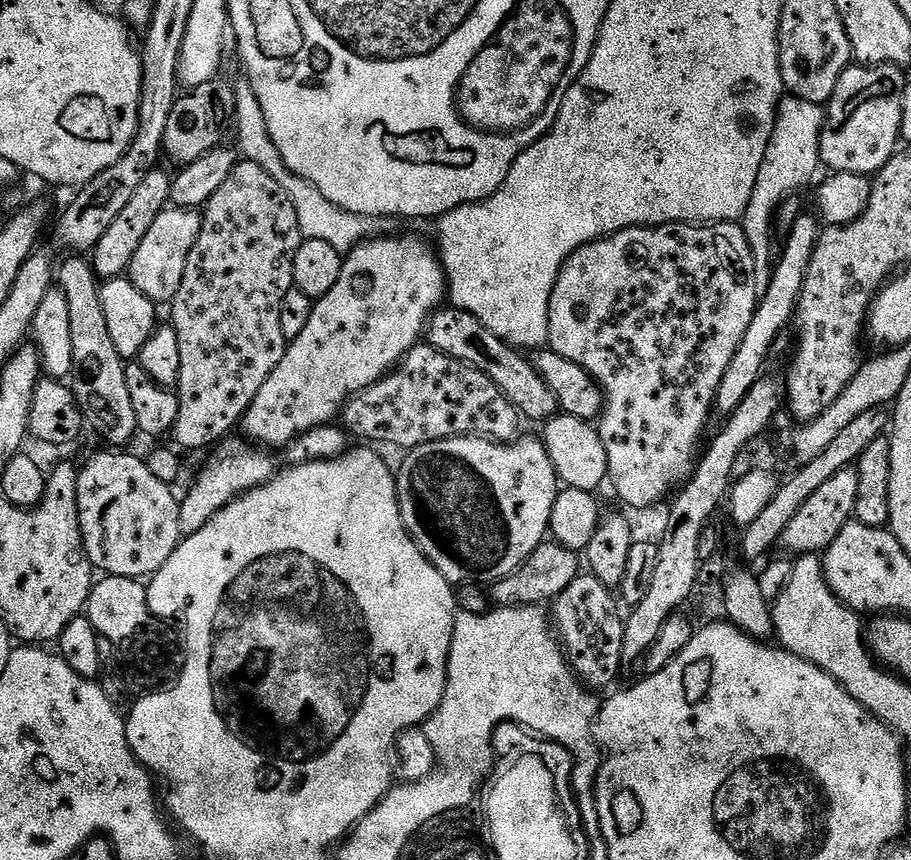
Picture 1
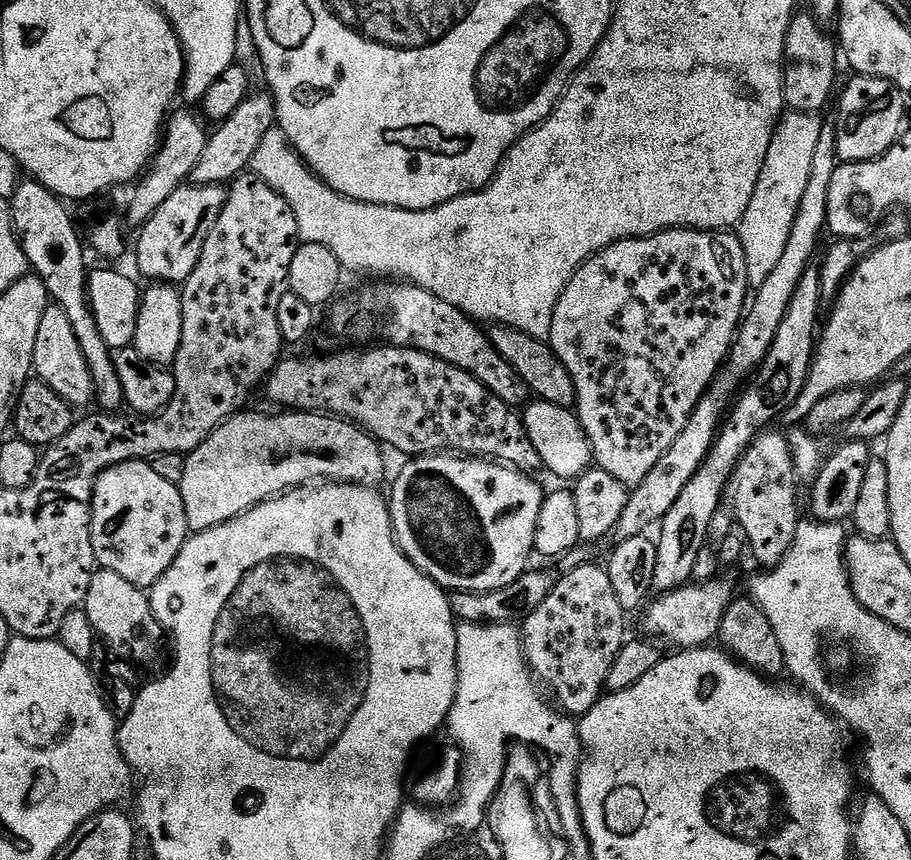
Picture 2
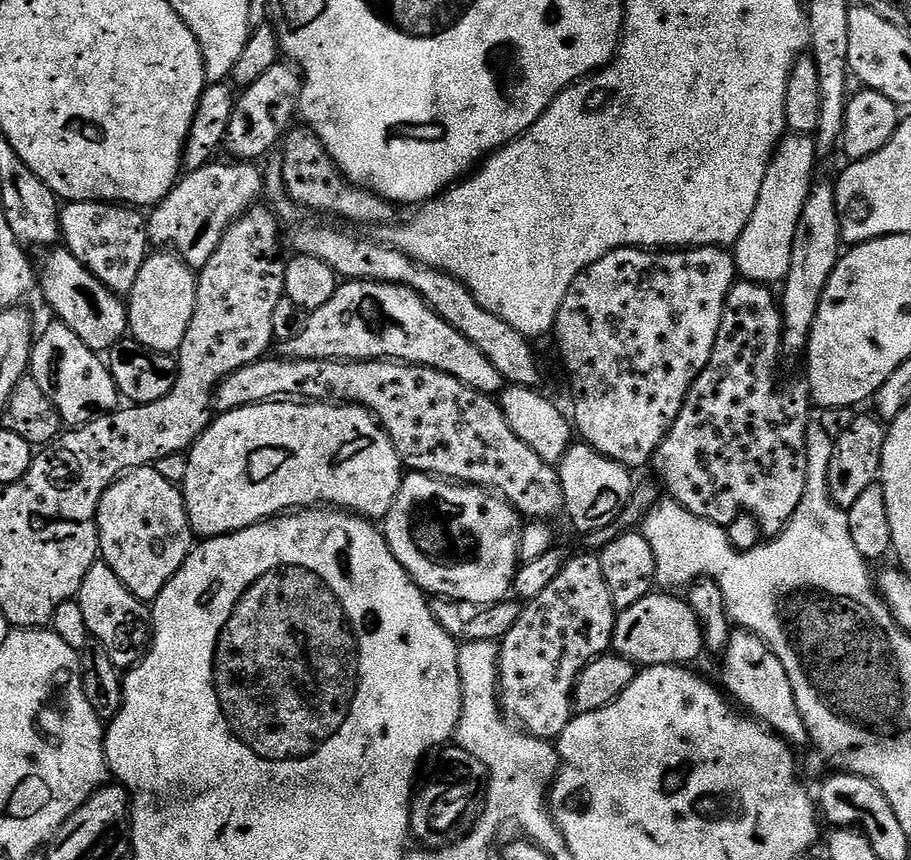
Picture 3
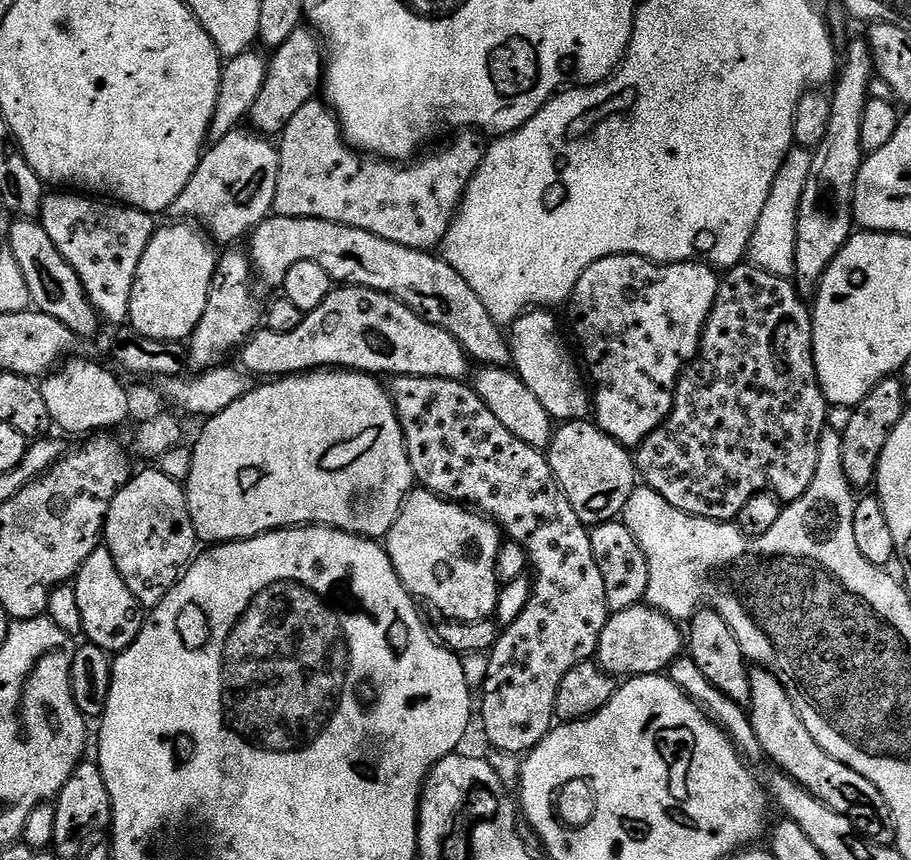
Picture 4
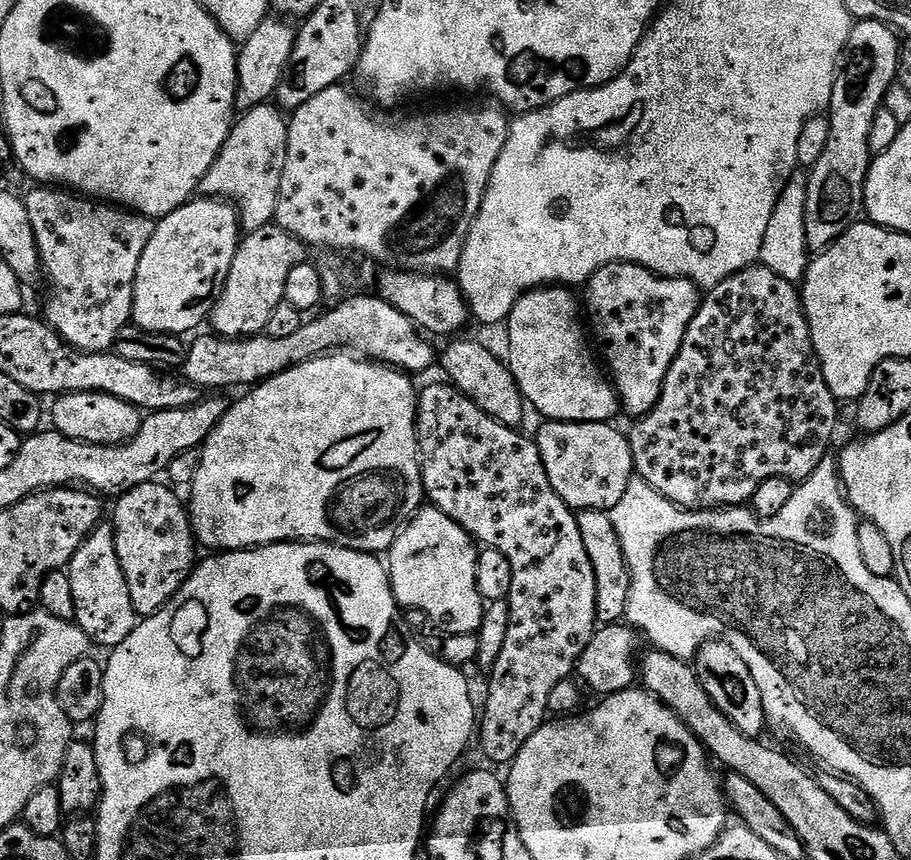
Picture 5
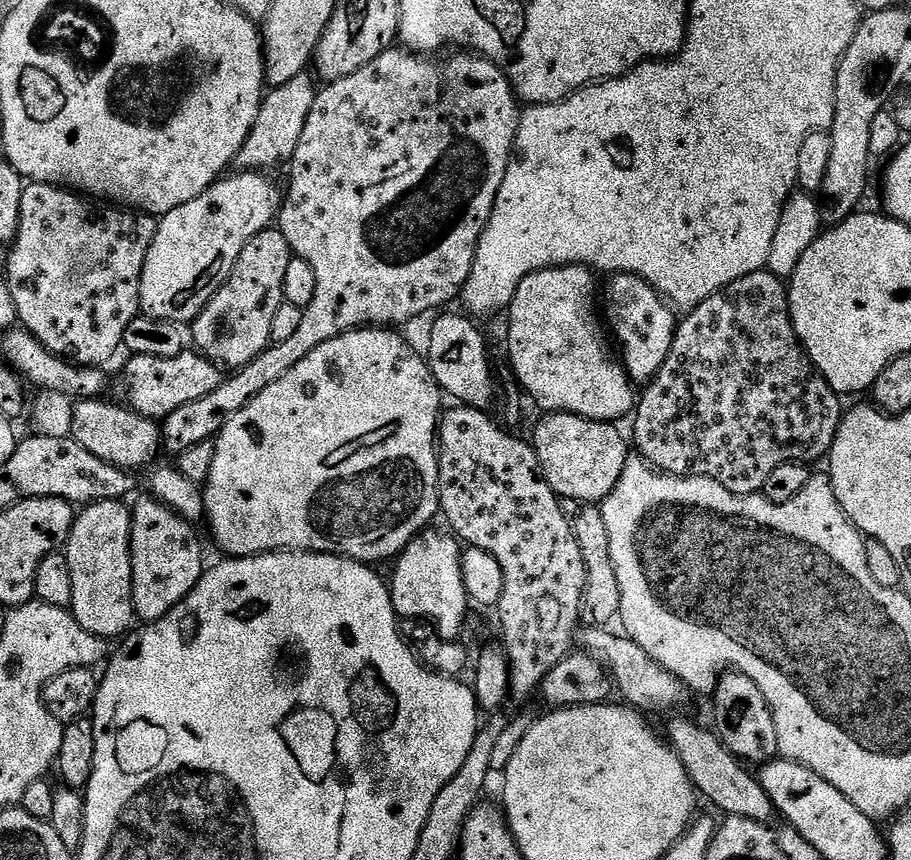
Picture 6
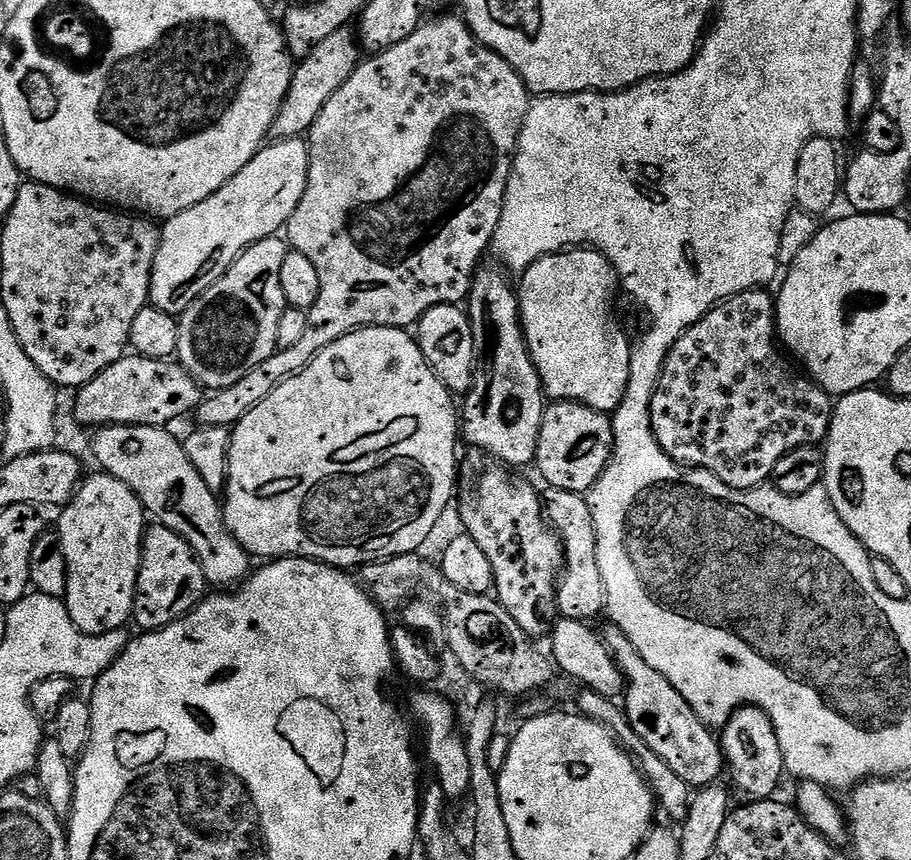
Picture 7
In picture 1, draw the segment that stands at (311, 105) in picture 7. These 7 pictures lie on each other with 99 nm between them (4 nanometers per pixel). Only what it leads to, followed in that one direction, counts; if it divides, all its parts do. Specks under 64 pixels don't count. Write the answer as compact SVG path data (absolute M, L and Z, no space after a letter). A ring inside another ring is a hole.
M169 206L158 218L154 218L154 226L146 230L146 238L142 238L142 246L138 246L138 254L134 254L132 264L128 267L127 275L146 294L146 298L156 301L157 305L167 305L178 294L182 286L182 274L186 274L186 258L190 258L190 250L194 250L194 242L198 242L198 234L204 221L199 211L190 208Z

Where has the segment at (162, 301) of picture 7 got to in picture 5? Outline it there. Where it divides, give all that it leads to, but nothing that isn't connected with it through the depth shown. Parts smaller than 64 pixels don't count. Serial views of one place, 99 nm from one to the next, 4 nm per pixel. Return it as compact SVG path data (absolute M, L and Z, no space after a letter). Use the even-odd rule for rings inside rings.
M193 198L163 217L150 242L146 242L146 250L142 250L142 262L138 262L131 323L144 332L195 333L195 328L211 317L212 307L224 289L241 239L240 218L235 207L220 198Z

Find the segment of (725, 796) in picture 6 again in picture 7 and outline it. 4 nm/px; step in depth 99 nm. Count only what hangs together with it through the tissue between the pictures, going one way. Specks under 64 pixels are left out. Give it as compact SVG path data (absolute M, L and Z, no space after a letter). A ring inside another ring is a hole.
M608 626L608 629L603 629L602 639L624 673L626 687L622 707L635 733L692 790L717 783L721 779L719 776L724 776L726 772L725 757L717 733L709 725L703 724L698 714L690 710L690 702L686 702L686 698L682 698L682 694L678 694L678 690L674 690L674 686L670 686L670 682L666 682L666 678L654 670L654 666L647 664L646 658L642 658L638 650L634 650L634 642L630 642L620 628Z

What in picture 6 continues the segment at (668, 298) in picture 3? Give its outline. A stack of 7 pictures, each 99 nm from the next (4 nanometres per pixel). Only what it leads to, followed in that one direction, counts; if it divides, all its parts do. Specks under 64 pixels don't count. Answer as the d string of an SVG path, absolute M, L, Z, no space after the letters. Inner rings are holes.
M622 272L613 275L609 280L612 281L609 282L608 289L605 292L603 289L602 292L603 319L614 337L619 359L633 385L647 386L662 370L663 363L670 354L678 325L678 316L675 316L677 313L673 305L642 278Z

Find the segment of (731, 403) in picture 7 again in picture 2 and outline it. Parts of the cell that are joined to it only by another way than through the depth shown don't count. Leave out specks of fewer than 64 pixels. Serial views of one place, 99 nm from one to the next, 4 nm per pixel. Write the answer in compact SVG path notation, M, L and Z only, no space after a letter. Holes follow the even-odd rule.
M766 432L758 436L755 443L747 449L734 474L728 480L724 499L742 528L740 530L745 536L750 556L753 556L764 570L776 568L782 562L782 558L786 558L786 554L794 546L794 538L797 537L802 519L798 514L798 478L800 479L800 476L797 461L793 458L787 437L783 433L770 433Z

